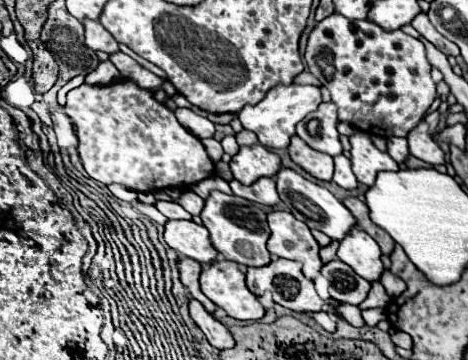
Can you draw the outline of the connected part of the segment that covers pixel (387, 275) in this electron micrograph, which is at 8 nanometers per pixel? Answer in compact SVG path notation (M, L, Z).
M389 270L383 272L380 282L392 298L398 297L398 295L401 295L406 290L406 283Z

